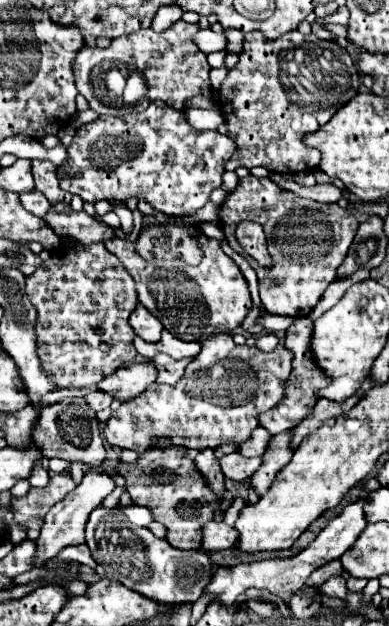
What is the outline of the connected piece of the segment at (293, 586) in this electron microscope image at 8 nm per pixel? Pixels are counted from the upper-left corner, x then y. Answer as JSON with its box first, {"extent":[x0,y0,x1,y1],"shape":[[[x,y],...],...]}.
{"extent":[202,497,368,607],"shape":[[[368,497],[358,499],[354,503],[348,503],[342,513],[338,517],[334,517],[322,531],[320,535],[308,545],[308,549],[302,549],[298,555],[290,557],[290,559],[274,559],[274,561],[256,561],[256,563],[238,563],[232,567],[218,567],[202,595],[216,595],[216,601],[220,601],[220,605],[230,607],[234,605],[236,597],[240,593],[244,593],[246,589],[254,587],[254,589],[266,589],[268,593],[274,593],[278,597],[292,597],[310,577],[312,571],[316,571],[320,565],[332,561],[332,559],[340,559],[340,555],[344,551],[348,551],[348,547],[352,547],[352,543],[360,537],[360,533],[364,531],[364,527],[368,525],[366,519],[366,511],[364,505],[368,503]]]}

